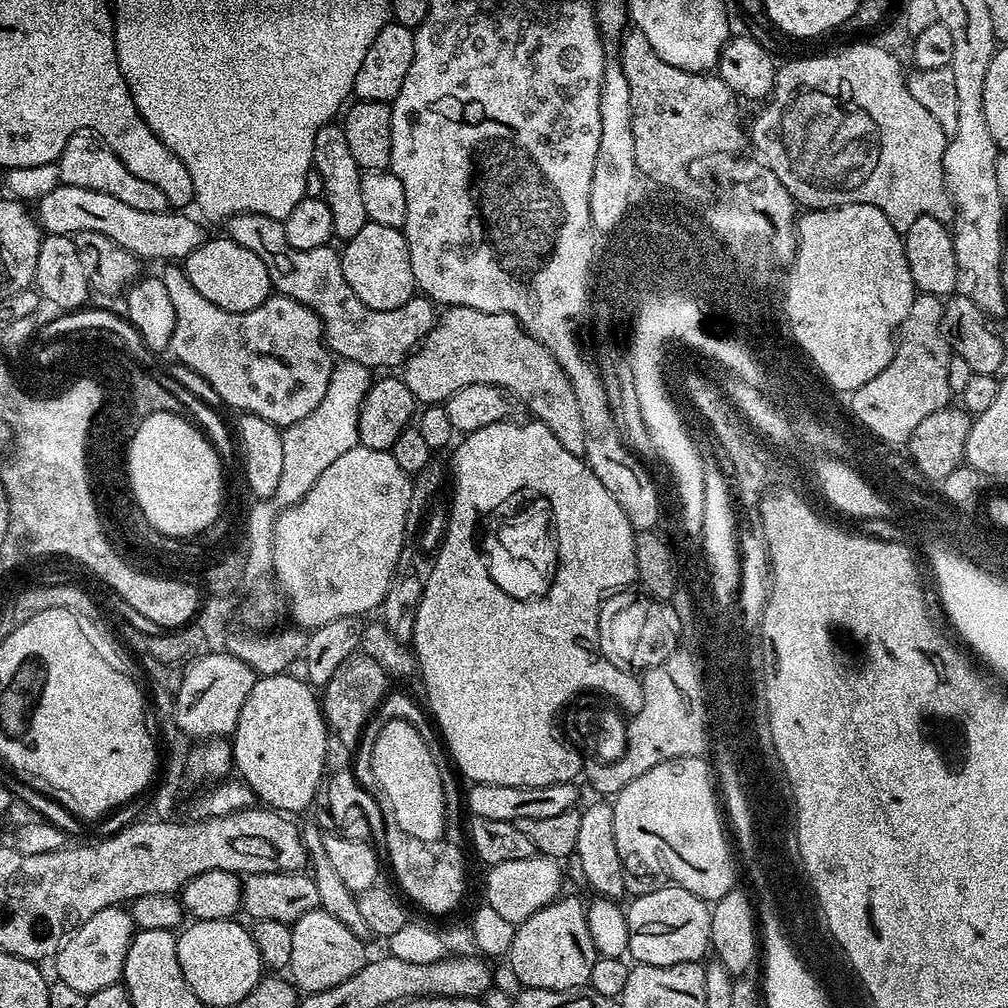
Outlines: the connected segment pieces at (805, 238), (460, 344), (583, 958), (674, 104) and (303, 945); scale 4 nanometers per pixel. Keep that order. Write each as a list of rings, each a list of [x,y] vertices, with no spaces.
[[[847,204],[837,208],[814,208],[805,211],[802,223],[800,223],[800,252],[796,259],[796,272],[792,272],[790,283],[788,283],[788,313],[790,313],[790,323],[796,324],[796,336],[800,344],[810,349],[814,362],[820,364],[823,382],[828,388],[837,393],[850,394],[858,390],[858,386],[866,386],[870,378],[882,374],[882,370],[890,366],[890,358],[896,349],[894,337],[897,335],[900,324],[906,318],[906,314],[910,314],[910,306],[916,301],[917,295],[914,278],[910,278],[910,266],[906,262],[904,237],[894,230],[894,226],[890,226],[890,218],[886,218],[882,210],[865,204]]]
[[[466,306],[445,307],[412,355],[404,361],[402,379],[424,406],[443,405],[450,394],[454,394],[454,390],[462,390],[462,386],[494,384],[501,390],[507,390],[513,397],[516,395],[524,400],[525,406],[532,411],[531,415],[546,425],[550,434],[554,434],[554,438],[558,438],[558,442],[562,442],[562,447],[570,450],[570,454],[579,457],[584,455],[586,434],[582,430],[582,417],[578,414],[578,401],[574,398],[574,390],[570,390],[570,378],[566,378],[562,366],[558,366],[550,350],[546,350],[546,346],[534,339],[510,314],[483,312]]]
[[[561,895],[553,904],[547,904],[542,910],[530,914],[530,918],[515,925],[513,941],[506,955],[506,962],[512,967],[521,989],[537,988],[538,990],[575,990],[588,984],[590,970],[594,970],[597,950],[591,941],[590,929],[587,926],[585,901],[576,896]]]
[[[635,30],[620,42],[618,63],[622,74],[626,74],[626,86],[630,86],[634,162],[641,177],[652,182],[668,180],[688,156],[715,152],[720,158],[726,152],[742,151],[744,144],[746,148],[746,132],[740,129],[740,116],[736,113],[737,97],[720,75],[678,70],[678,66],[662,62],[650,50],[650,42]]]
[[[321,907],[302,914],[302,918],[296,920],[292,925],[290,943],[290,980],[304,994],[330,990],[330,986],[346,982],[346,978],[350,978],[350,974],[358,974],[358,970],[362,970],[366,962],[365,941],[356,936],[350,926],[342,926],[338,918],[334,918]]]

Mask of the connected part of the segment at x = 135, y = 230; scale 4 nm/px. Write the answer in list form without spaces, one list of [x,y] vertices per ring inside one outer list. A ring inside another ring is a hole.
[[[57,183],[54,190],[43,193],[40,199],[35,201],[34,215],[43,231],[53,236],[72,236],[80,231],[94,231],[104,234],[114,243],[125,248],[128,252],[145,260],[168,260],[164,262],[182,262],[198,246],[202,246],[206,239],[204,228],[192,216],[184,216],[183,211],[169,210],[166,212],[151,212],[150,210],[134,210],[134,206],[126,206],[126,202],[118,202],[112,194],[102,194],[96,190],[86,190],[82,186],[70,186],[69,184]]]

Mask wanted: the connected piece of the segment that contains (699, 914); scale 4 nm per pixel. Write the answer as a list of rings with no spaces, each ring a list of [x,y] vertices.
[[[657,886],[652,889],[651,892],[642,892],[635,897],[636,900],[632,905],[626,908],[626,915],[628,921],[628,951],[627,955],[631,957],[637,964],[649,964],[650,966],[674,966],[675,964],[681,964],[682,962],[700,962],[705,959],[704,955],[709,955],[710,945],[712,943],[712,935],[710,934],[710,922],[712,921],[712,910],[709,901],[704,900],[701,896],[695,896],[690,894],[690,890],[685,888],[677,888],[675,886]]]

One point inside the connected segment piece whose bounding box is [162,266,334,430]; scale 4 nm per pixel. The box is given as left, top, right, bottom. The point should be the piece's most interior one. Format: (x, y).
(272, 361)

